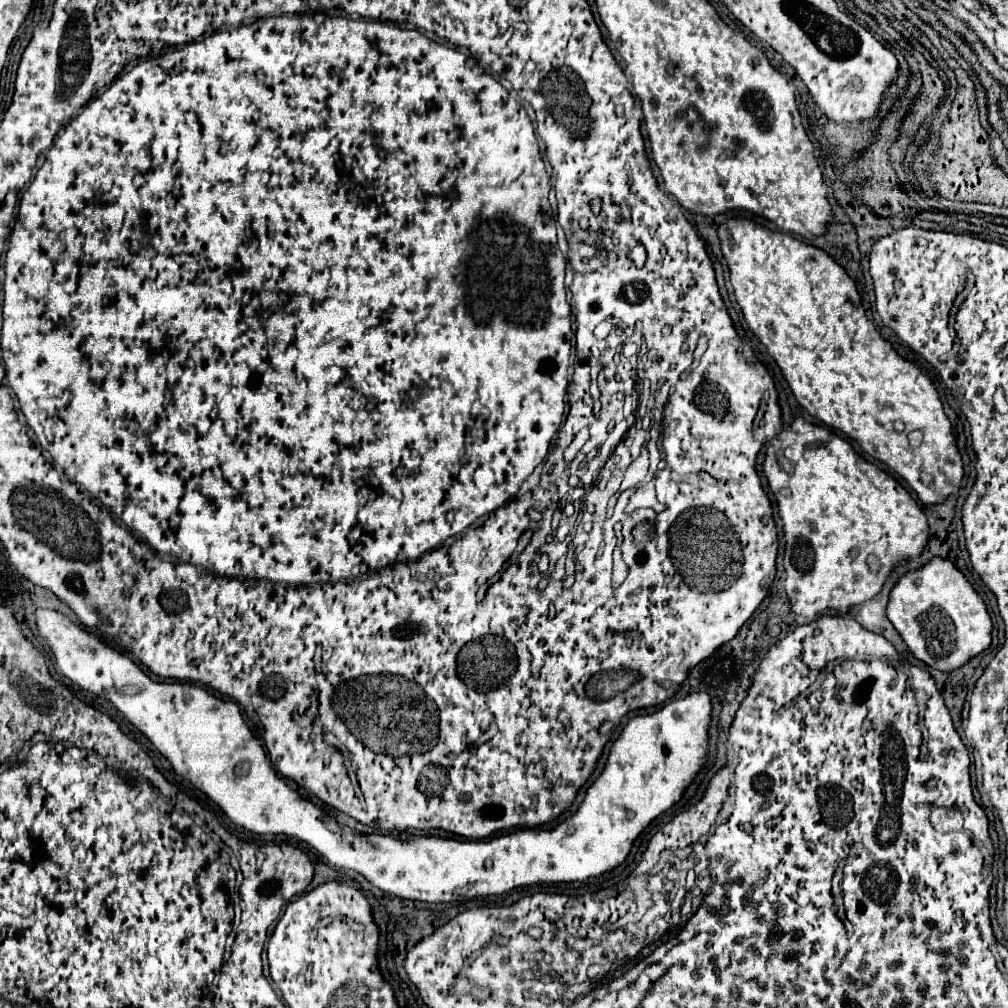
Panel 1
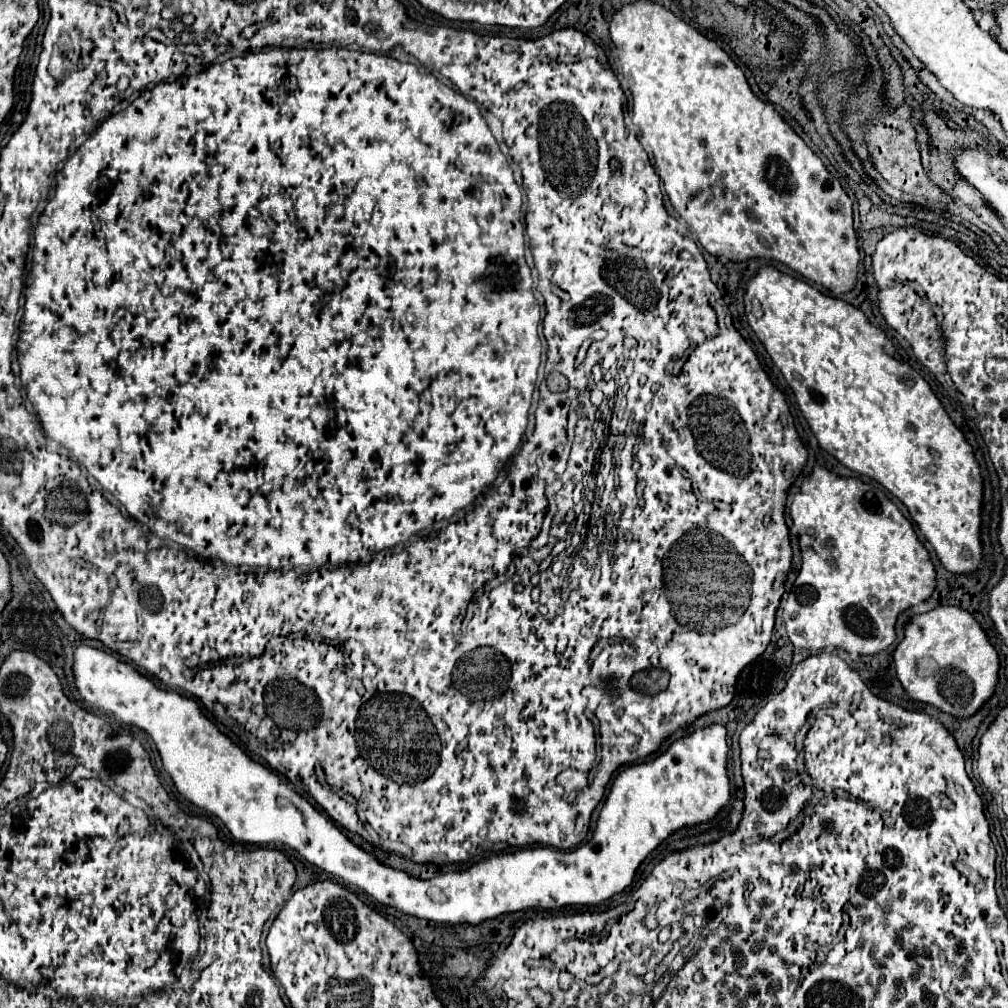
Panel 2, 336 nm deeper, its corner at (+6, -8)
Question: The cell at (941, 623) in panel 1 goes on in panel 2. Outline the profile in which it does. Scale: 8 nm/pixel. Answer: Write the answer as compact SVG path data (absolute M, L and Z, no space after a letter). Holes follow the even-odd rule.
M937 607L929 613L915 615L907 627L905 627L905 639L897 645L895 653L895 667L897 667L897 679L901 681L907 695L915 701L929 703L943 713L949 713L953 717L973 717L985 701L991 699L995 693L995 687L999 683L999 657L997 651L991 647L985 631L979 627L979 623L961 607Z

